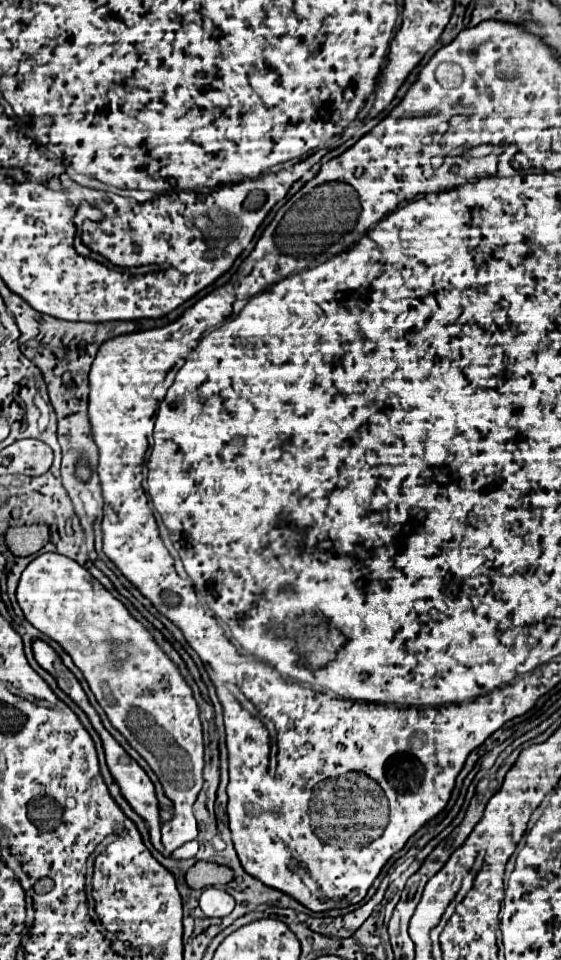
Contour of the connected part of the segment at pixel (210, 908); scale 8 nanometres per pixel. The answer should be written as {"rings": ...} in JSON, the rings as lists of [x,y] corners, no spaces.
{"rings":[[[202,889],[200,909],[206,917],[226,917],[234,909],[234,899],[222,889]]]}

